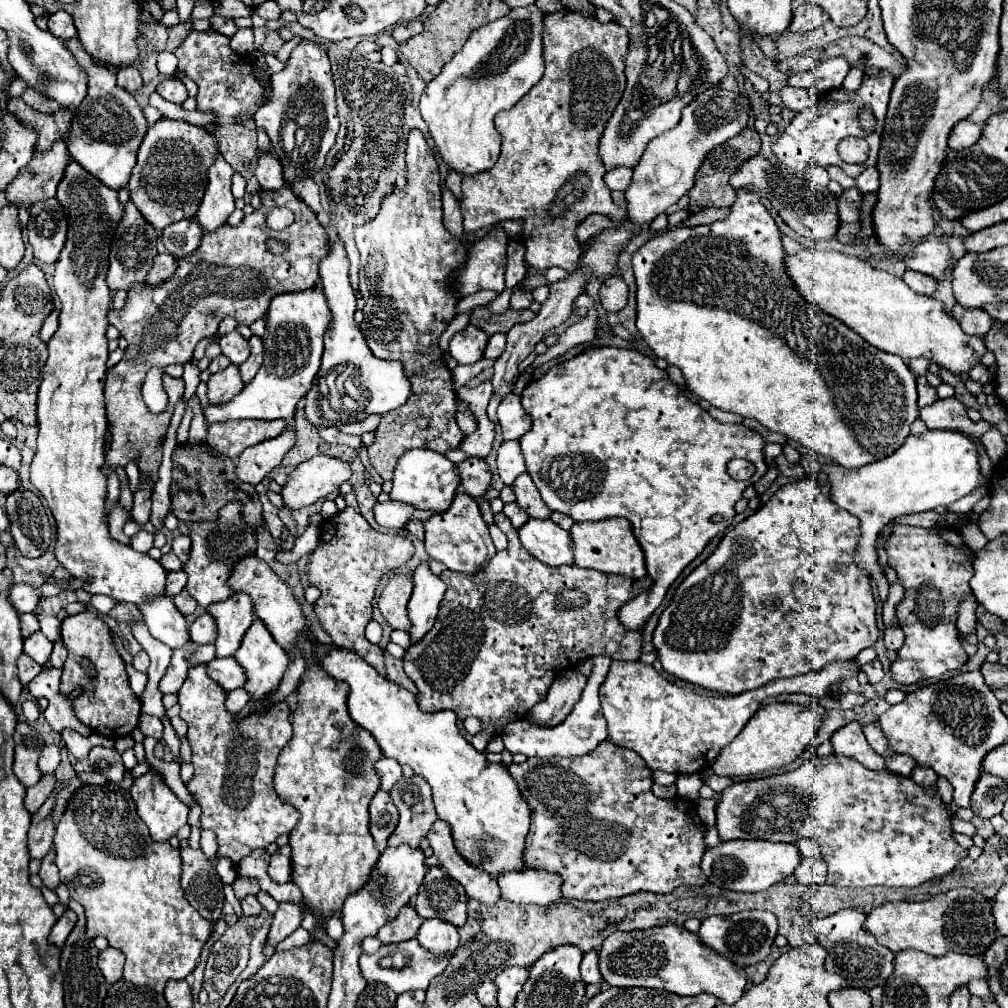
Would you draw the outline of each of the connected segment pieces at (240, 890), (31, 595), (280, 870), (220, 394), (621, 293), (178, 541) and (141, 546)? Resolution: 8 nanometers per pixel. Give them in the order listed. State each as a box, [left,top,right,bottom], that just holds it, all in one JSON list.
[[233,879,259,899],[9,585,39,615],[267,845,289,883],[207,365,243,405],[599,275,627,311],[173,535,189,563],[129,531,153,551]]

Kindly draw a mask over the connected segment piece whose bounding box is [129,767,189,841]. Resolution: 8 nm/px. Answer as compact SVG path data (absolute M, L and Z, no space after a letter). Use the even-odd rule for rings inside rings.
M150 767L129 789L137 813L149 827L153 841L169 841L183 825L187 825L189 815L189 807L181 803L161 779L163 777Z

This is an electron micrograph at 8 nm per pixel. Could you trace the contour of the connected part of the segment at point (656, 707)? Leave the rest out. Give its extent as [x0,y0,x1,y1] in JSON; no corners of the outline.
[599,659,861,775]

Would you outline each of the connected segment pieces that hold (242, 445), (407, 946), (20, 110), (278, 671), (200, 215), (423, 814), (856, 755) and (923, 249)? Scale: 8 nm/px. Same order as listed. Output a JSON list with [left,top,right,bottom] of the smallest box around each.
[[207,419,287,459],[359,939,453,995],[7,97,73,153],[235,619,291,701],[195,155,235,231],[387,775,439,849],[831,723,887,771],[901,239,951,281]]

